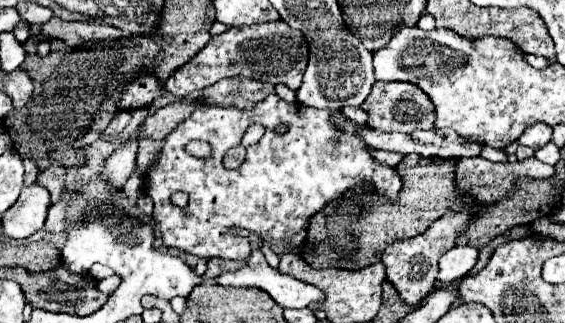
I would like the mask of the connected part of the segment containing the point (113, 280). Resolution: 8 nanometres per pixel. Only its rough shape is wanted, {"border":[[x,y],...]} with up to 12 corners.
{"border":[[120,276],[98,280],[98,290],[110,296],[120,284]]}

